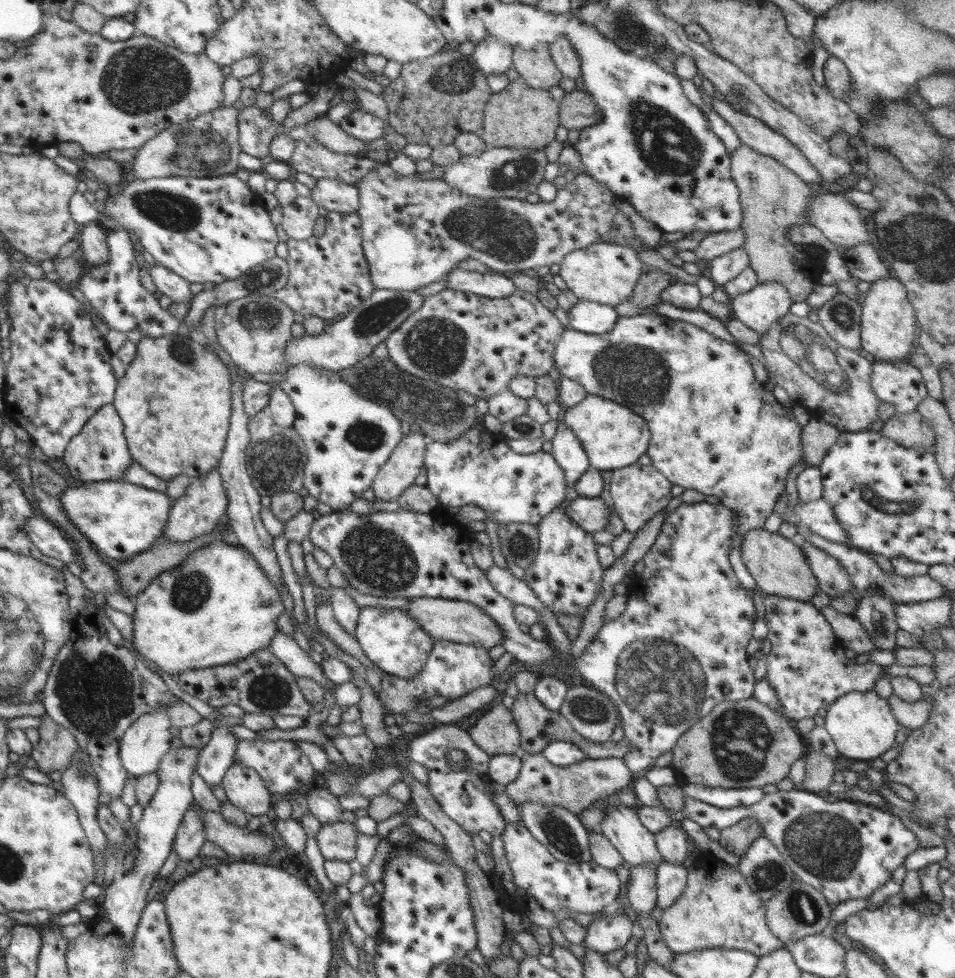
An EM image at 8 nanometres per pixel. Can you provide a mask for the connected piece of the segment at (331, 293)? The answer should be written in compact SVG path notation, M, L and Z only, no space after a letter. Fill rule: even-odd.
M328 211L325 216L325 233L318 237L298 241L290 238L289 268L286 286L273 295L302 316L318 316L323 319L342 318L350 310L362 304L374 292L362 248L361 218L356 213Z

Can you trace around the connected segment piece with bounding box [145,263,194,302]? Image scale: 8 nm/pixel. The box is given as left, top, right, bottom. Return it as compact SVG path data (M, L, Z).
M158 263L149 265L146 270L156 285L157 291L166 294L172 302L186 302L192 300L194 294L190 291L189 282L179 274Z

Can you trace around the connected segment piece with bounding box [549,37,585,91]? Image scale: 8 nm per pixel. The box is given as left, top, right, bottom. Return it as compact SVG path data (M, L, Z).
M566 37L558 38L557 41L549 44L549 51L554 64L563 77L572 78L576 82L578 91L584 91L585 84L581 73L581 62L569 40Z

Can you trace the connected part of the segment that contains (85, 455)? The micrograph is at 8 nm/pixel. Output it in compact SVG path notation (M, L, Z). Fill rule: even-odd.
M113 403L102 405L82 427L82 430L70 439L61 456L69 470L72 482L93 483L102 480L122 480L125 470L135 460L129 453L123 424Z

